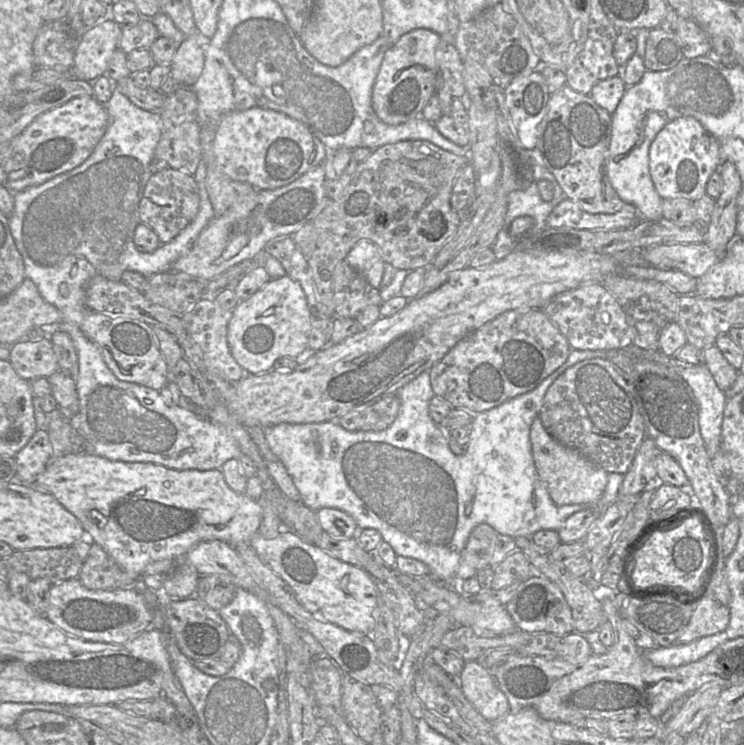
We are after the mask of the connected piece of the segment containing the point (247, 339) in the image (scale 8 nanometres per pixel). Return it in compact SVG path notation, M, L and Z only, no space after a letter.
M284 275L270 280L232 310L227 341L237 363L252 375L273 369L277 359L296 358L308 348L310 312L301 285Z

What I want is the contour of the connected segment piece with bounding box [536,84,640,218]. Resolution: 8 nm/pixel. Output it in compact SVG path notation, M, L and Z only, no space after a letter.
M564 85L550 94L547 113L537 127L537 146L546 167L555 176L566 198L591 214L618 214L624 217L640 217L636 207L623 201L612 187L607 175L608 151L612 135L611 115L598 106L589 94L584 95Z

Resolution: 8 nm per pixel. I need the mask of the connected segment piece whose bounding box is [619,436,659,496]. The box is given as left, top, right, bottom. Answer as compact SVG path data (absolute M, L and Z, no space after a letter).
M646 436L639 446L629 470L624 474L619 496L639 496L649 482L657 479L655 459L659 452L654 440Z

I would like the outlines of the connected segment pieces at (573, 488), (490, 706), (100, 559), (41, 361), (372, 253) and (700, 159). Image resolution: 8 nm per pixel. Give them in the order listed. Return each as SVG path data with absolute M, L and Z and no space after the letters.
M539 416L531 424L530 442L538 476L556 505L587 504L597 502L602 497L609 473L577 450L556 441L546 431Z
M467 661L457 680L467 700L485 719L493 722L509 712L507 697L497 686L490 669L477 661Z
M92 543L89 553L85 558L77 579L91 590L114 590L135 587L138 579L131 578L98 544Z
M50 337L36 342L20 340L14 343L10 346L8 361L16 373L29 382L48 378L60 370Z
M359 240L348 252L345 260L374 288L379 288L385 267L378 246L370 240Z
M686 116L680 117L677 119L672 120L671 122L667 123L656 135L654 140L652 141L650 148L649 148L649 171L651 175L651 179L653 181L654 187L660 197L662 199L669 199L669 198L685 198L690 201L695 201L700 199L702 196L706 194L706 185L711 176L711 174L715 171L719 171L720 164L724 160L724 157L721 152L721 145L719 141L713 136L706 128L695 118Z

